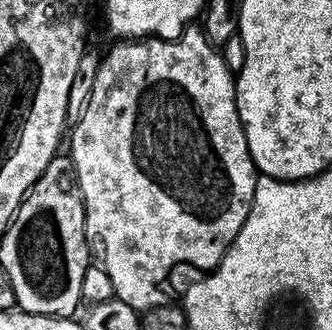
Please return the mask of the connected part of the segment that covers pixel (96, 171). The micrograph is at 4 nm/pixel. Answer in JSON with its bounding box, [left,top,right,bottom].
[70,24,258,312]

